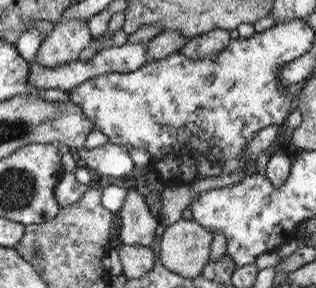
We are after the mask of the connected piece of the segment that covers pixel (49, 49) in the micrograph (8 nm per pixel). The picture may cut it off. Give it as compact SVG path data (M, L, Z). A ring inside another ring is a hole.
M69 19L55 25L55 29L45 37L41 47L35 53L37 67L41 69L57 69L67 63L77 61L77 55L81 49L85 49L91 43L91 37L87 33L85 21Z

